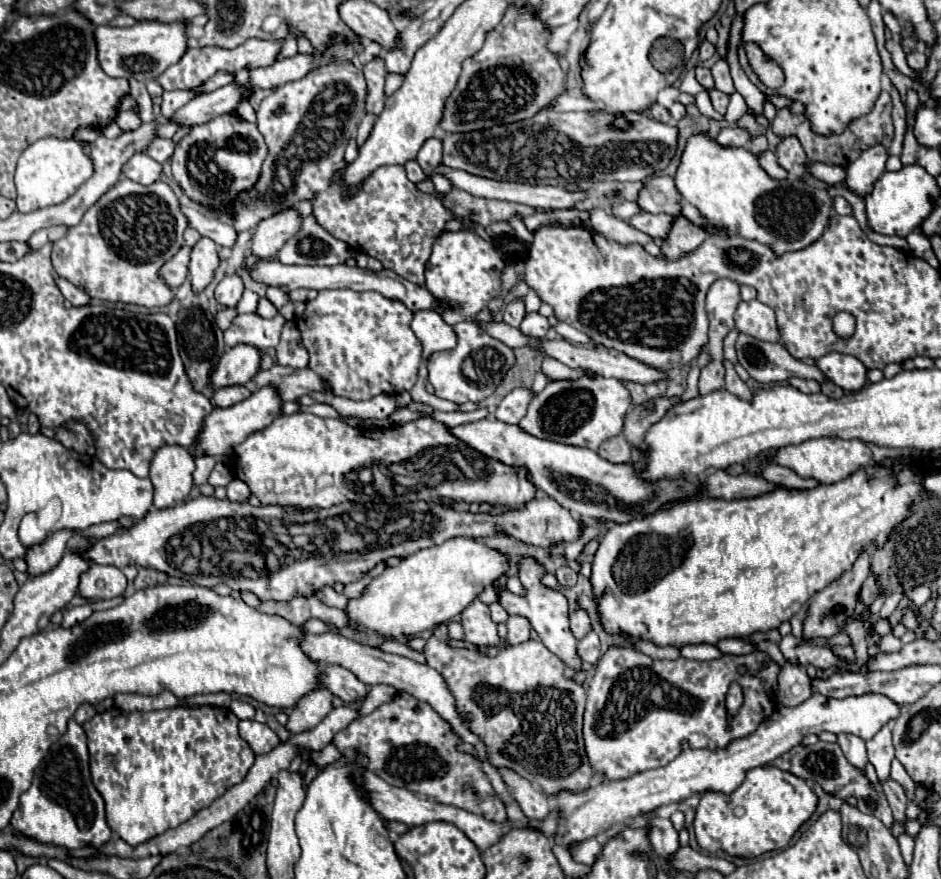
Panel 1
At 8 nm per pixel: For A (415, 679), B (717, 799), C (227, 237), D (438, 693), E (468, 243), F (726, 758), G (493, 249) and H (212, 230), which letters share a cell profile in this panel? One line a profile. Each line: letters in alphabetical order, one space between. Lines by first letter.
A D
B
C H
E G
F

